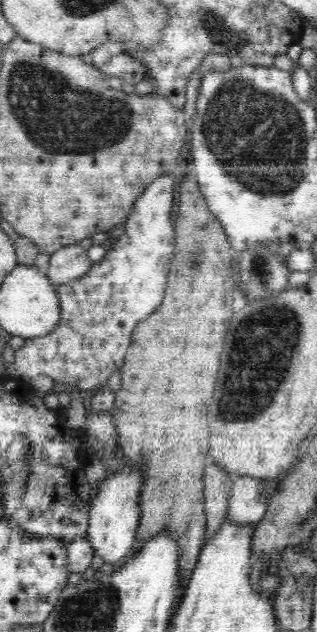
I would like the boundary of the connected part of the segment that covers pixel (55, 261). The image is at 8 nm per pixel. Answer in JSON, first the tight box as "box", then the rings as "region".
{"box":[48,245,93,286],"region":[[[79,245],[68,246],[49,257],[48,279],[60,286],[82,278],[92,269],[93,262]]]}

